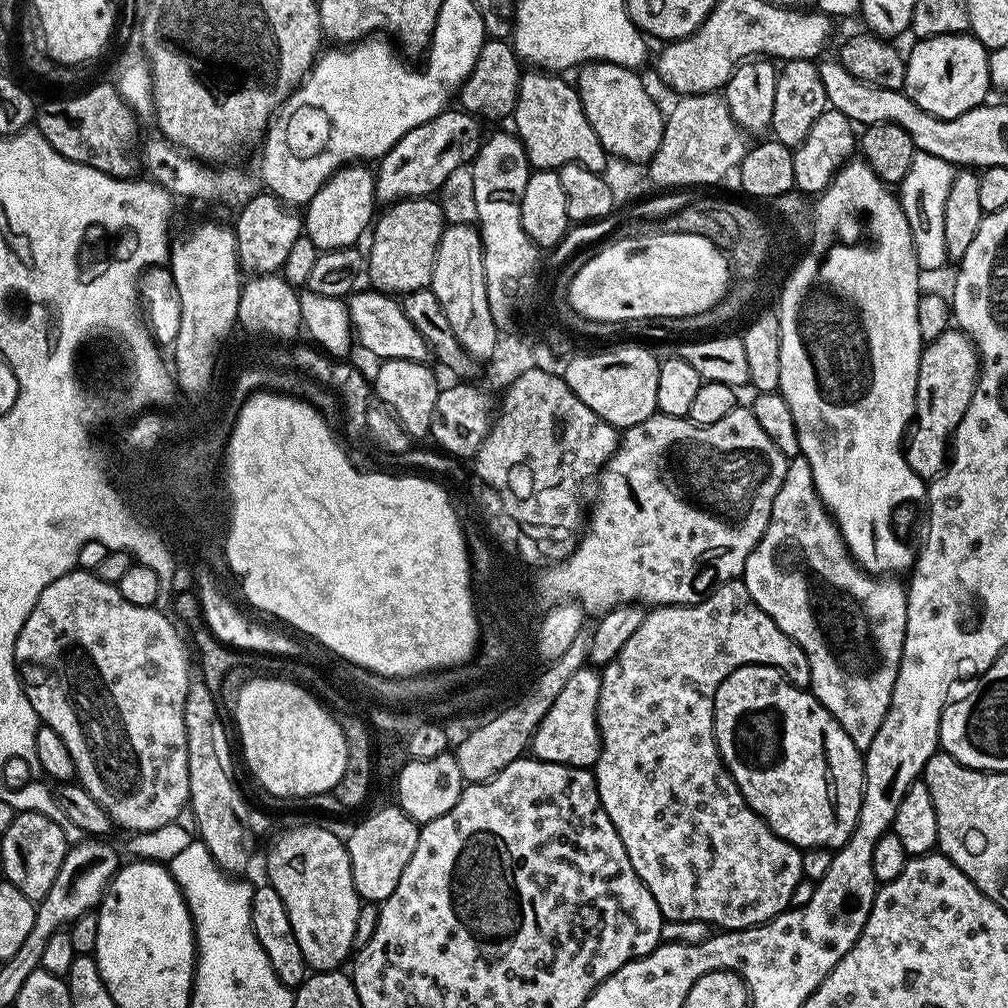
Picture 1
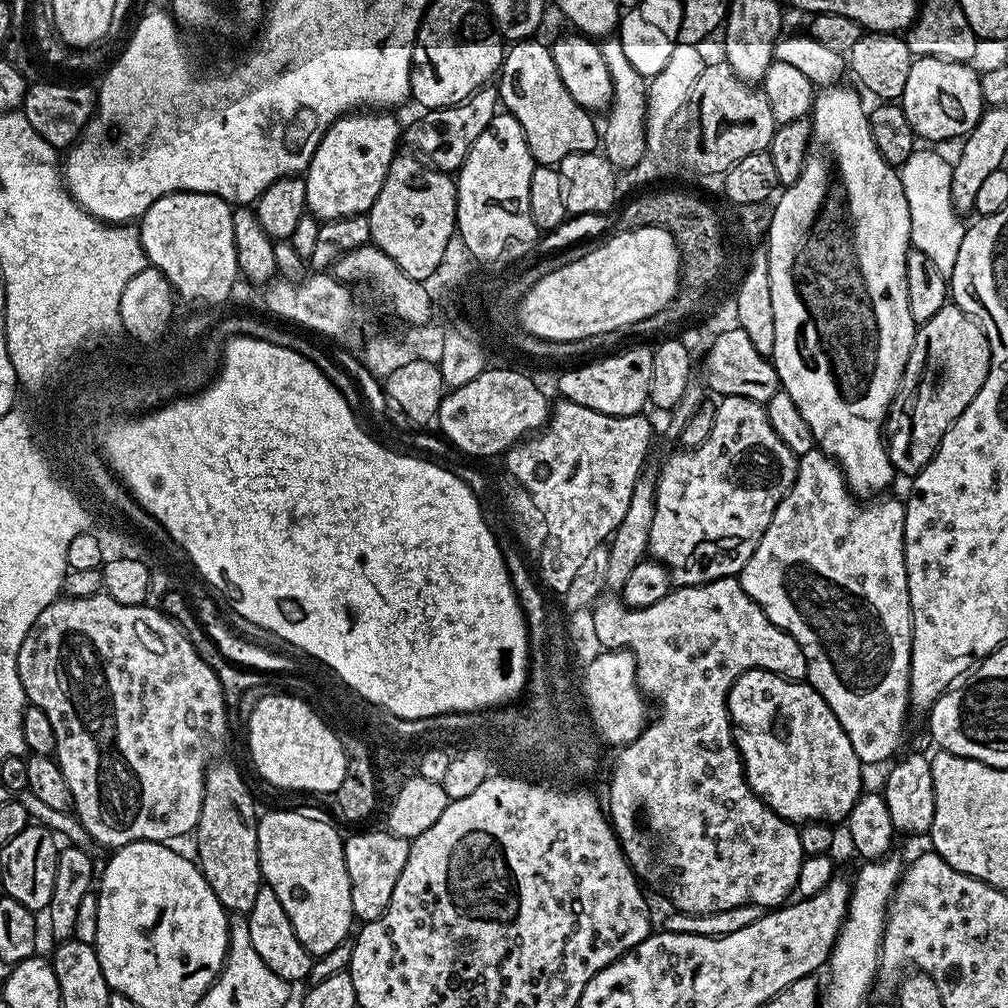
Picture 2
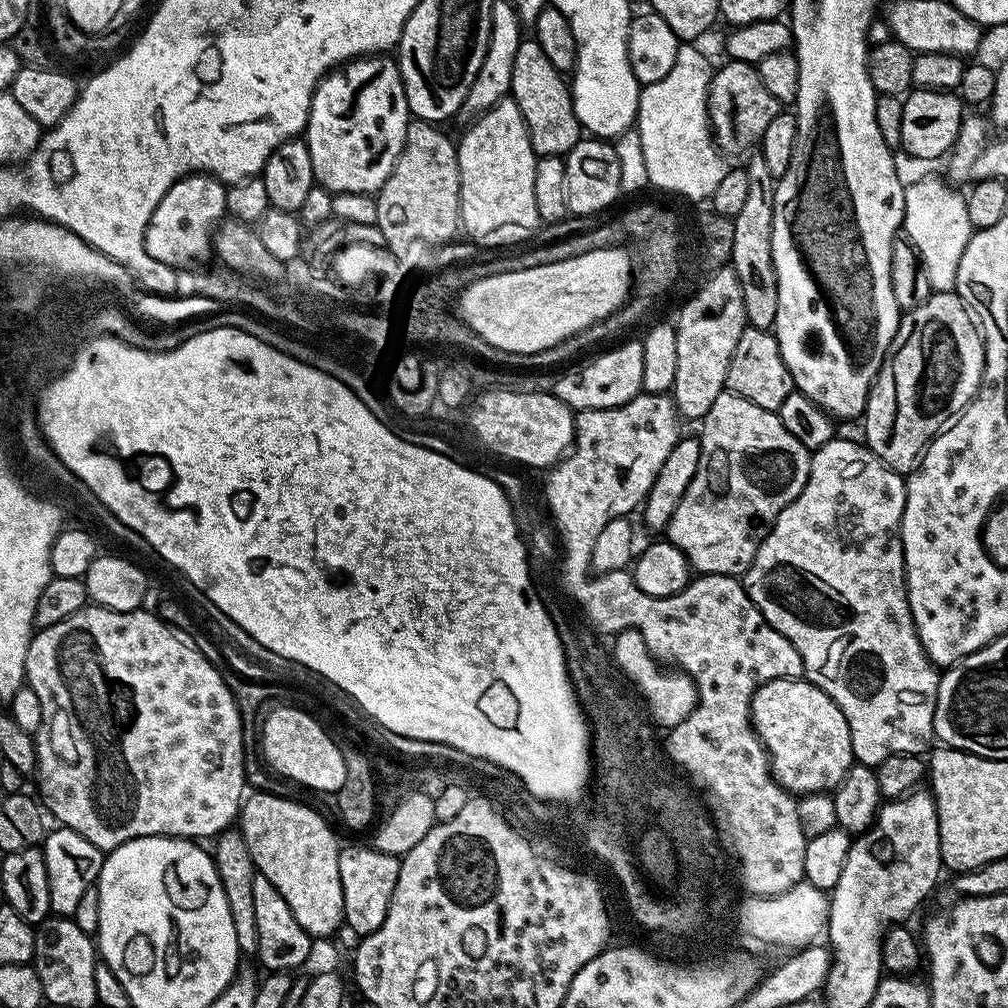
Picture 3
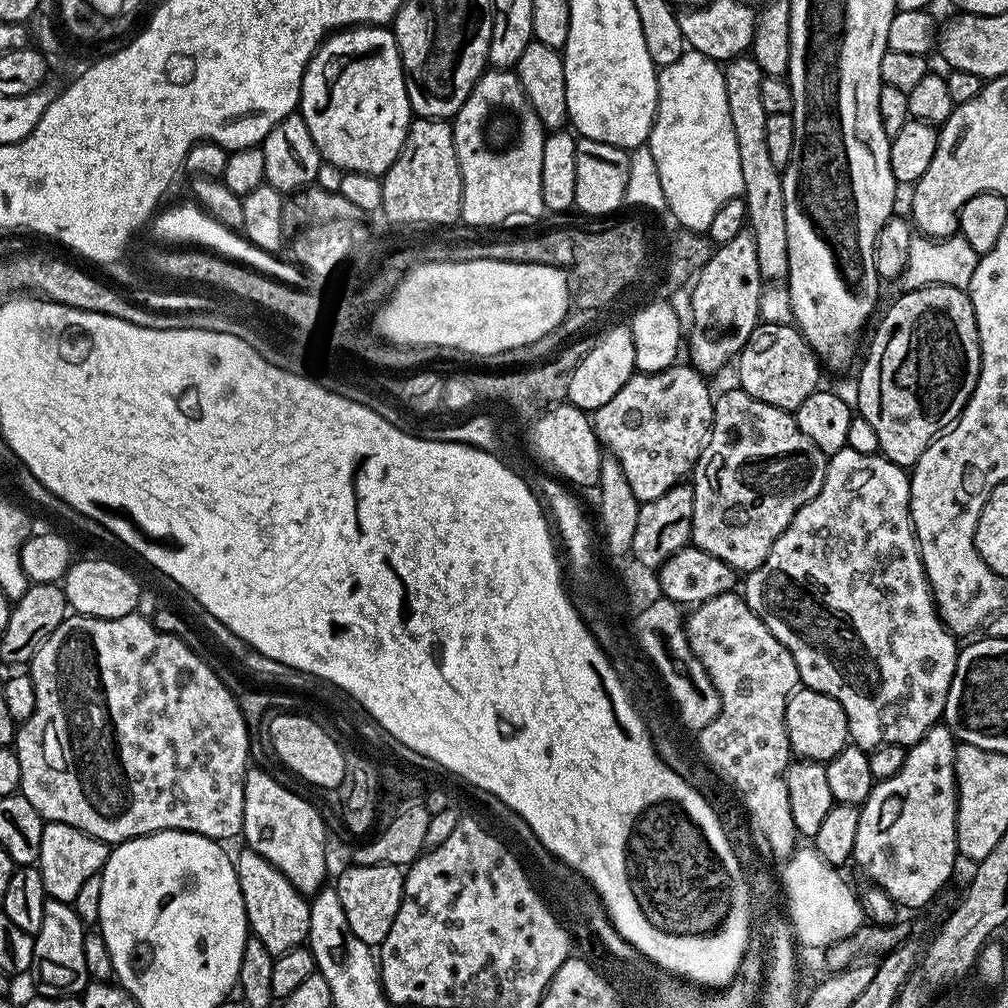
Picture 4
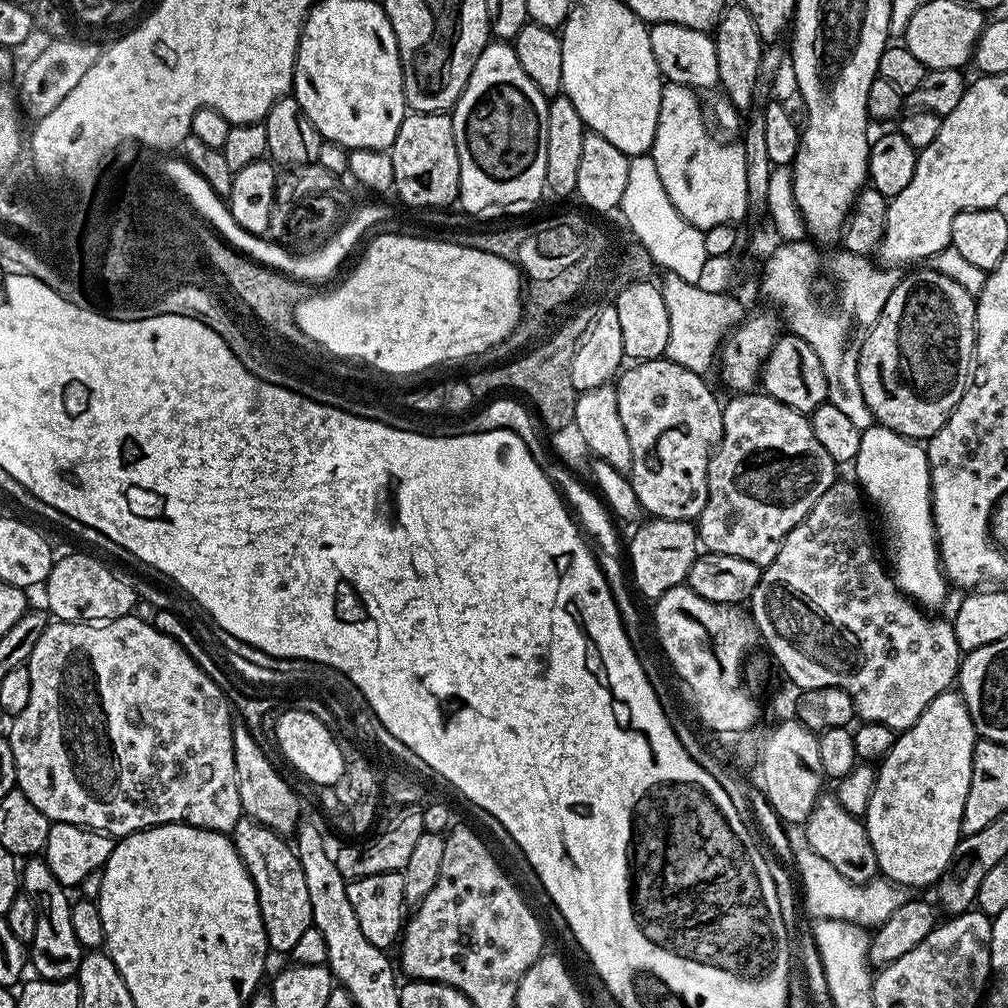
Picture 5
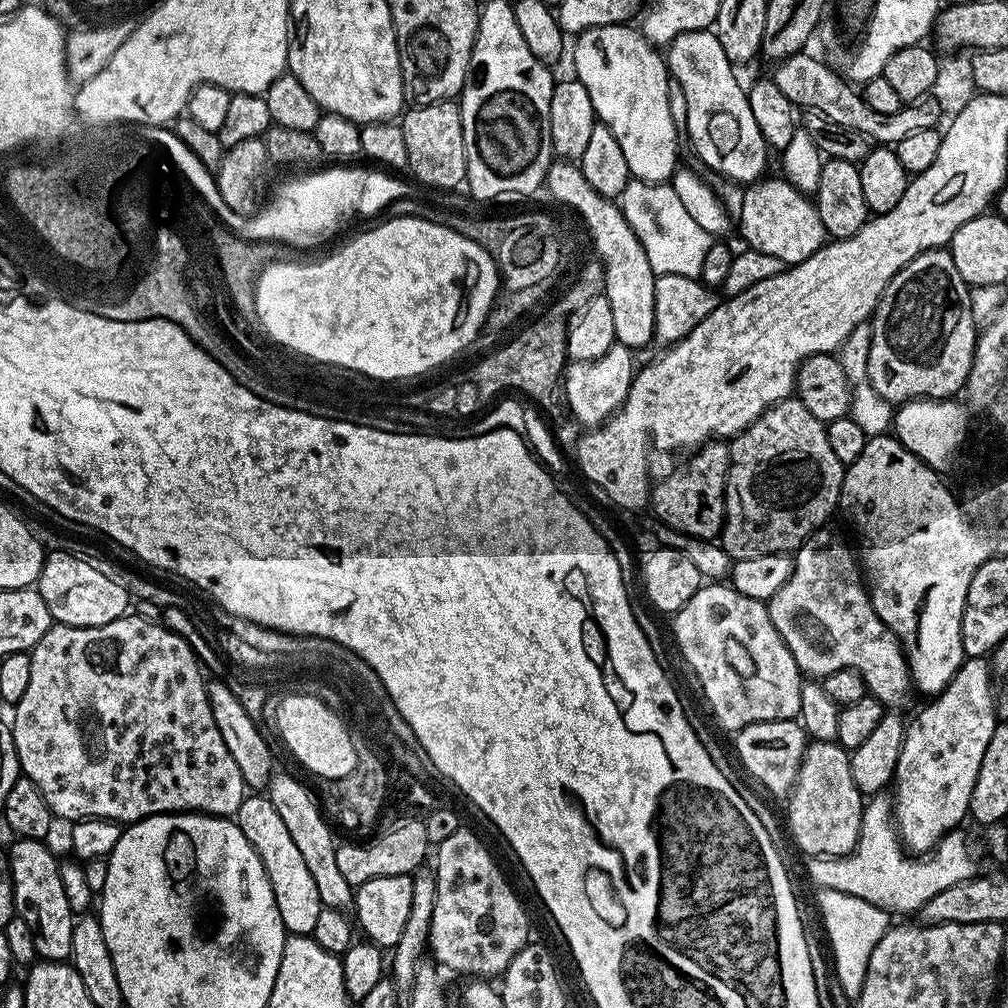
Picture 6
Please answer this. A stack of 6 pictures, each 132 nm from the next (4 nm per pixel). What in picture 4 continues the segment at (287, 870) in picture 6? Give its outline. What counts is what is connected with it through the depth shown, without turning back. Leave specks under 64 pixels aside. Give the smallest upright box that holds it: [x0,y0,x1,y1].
[234,850,312,957]

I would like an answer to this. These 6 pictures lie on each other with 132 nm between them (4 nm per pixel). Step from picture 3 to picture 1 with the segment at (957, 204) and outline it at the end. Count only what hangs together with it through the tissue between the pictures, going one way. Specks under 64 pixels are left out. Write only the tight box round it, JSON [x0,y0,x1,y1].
[898,152,954,273]

